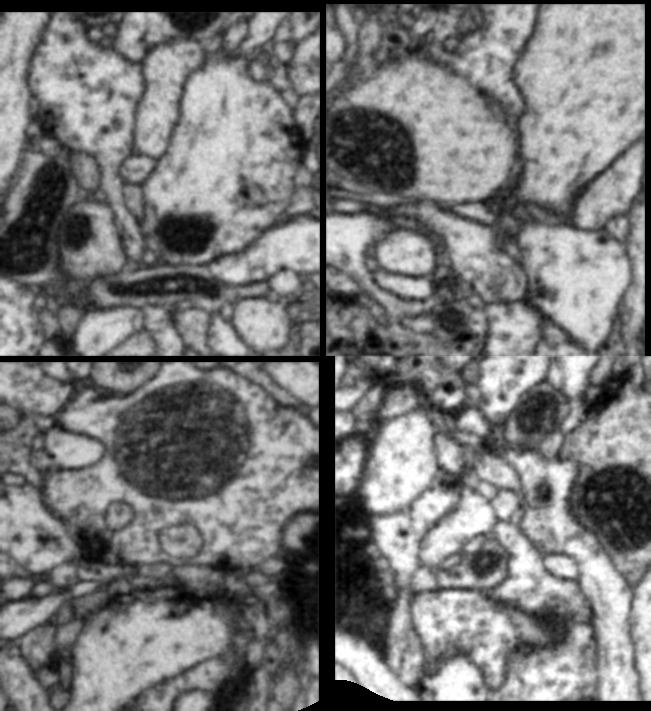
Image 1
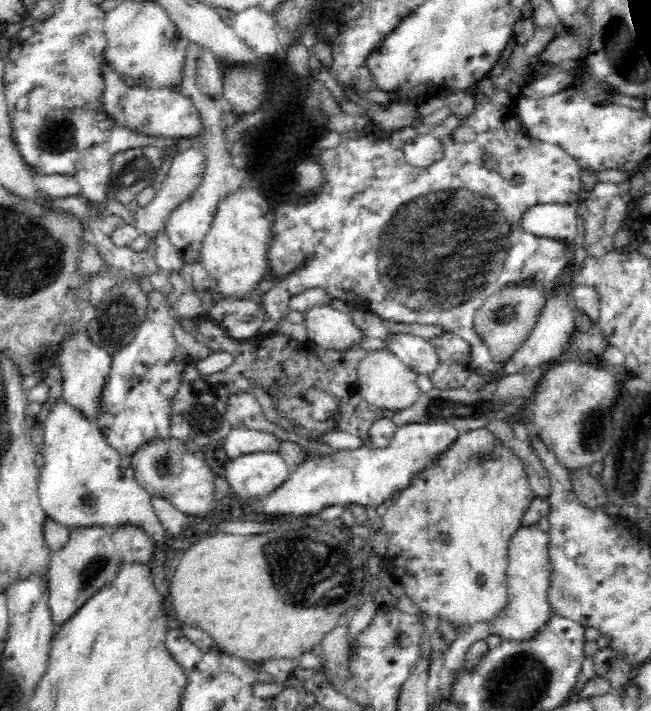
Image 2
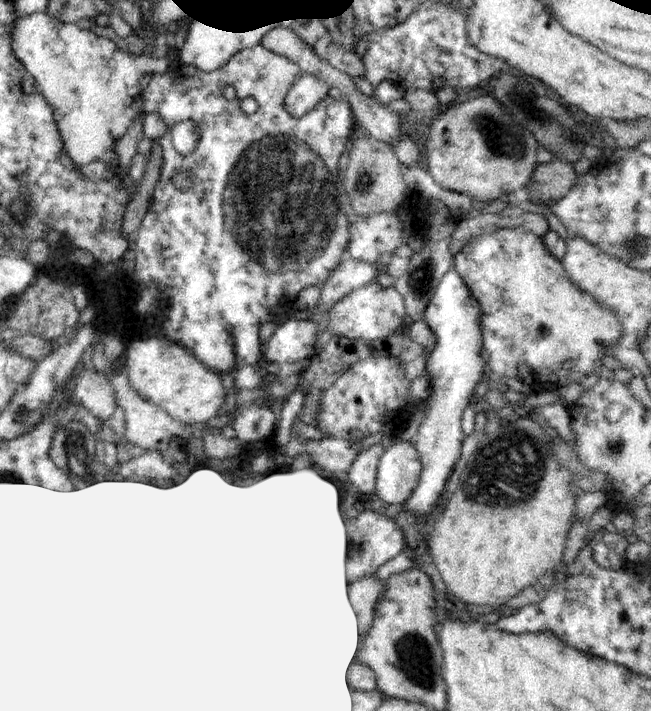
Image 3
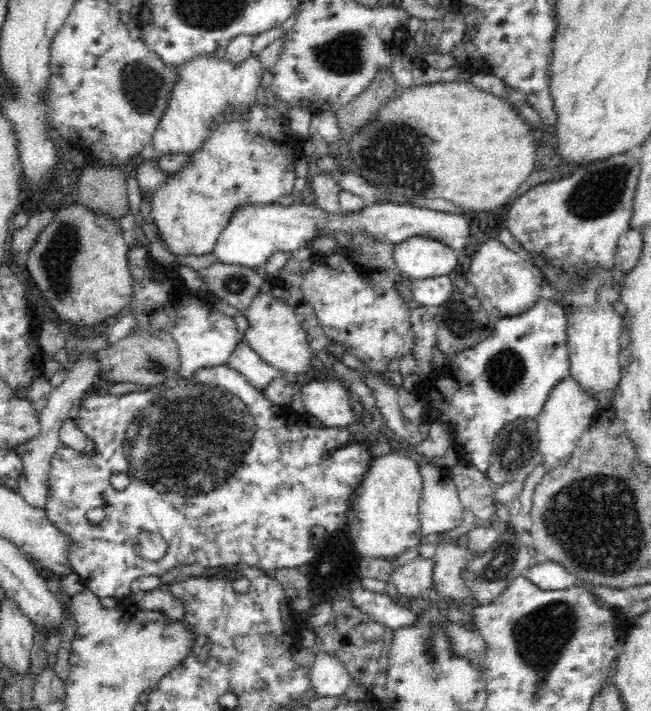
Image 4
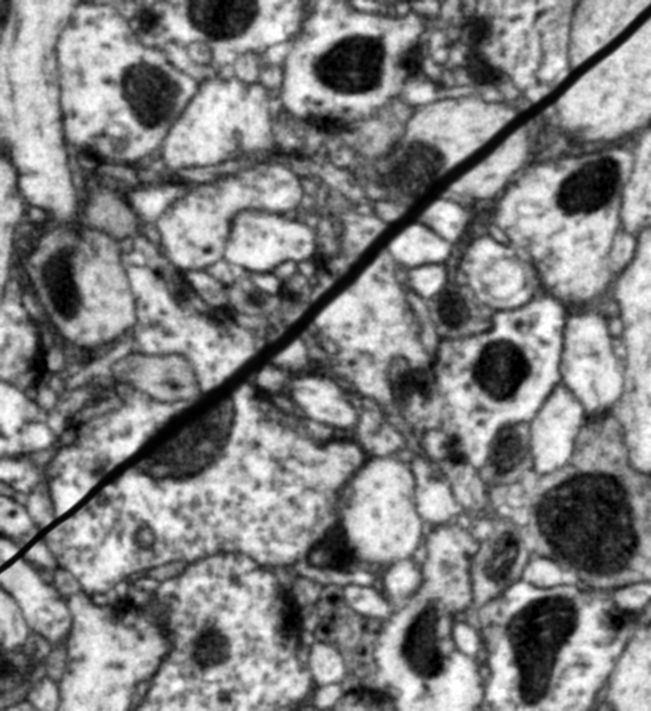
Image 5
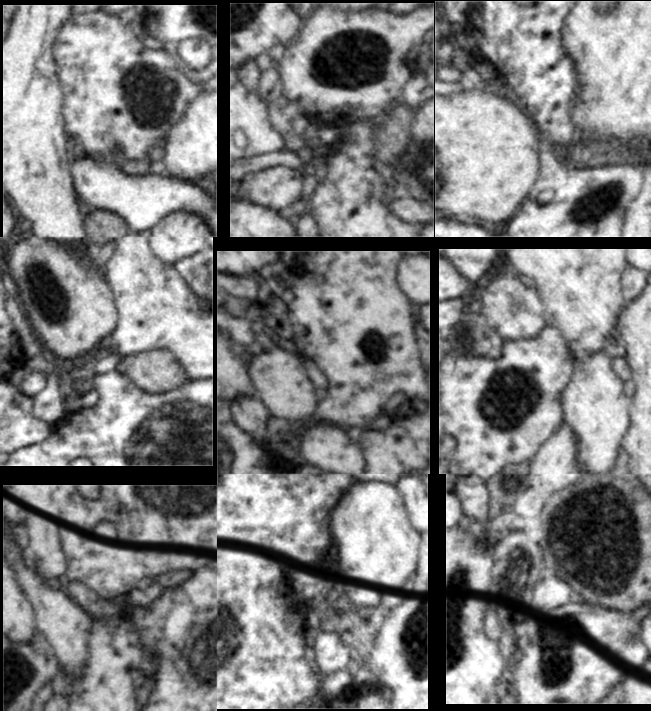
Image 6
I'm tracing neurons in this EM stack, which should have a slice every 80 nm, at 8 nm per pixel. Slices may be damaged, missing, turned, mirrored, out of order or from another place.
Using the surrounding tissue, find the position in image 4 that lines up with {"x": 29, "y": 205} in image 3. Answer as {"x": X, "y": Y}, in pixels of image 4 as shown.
{"x": 254, "y": 680}

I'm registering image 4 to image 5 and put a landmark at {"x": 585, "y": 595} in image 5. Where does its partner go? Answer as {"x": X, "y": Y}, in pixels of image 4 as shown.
{"x": 589, "y": 599}

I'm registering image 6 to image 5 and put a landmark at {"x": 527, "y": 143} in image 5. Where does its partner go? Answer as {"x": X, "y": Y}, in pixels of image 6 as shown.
{"x": 537, "y": 162}

